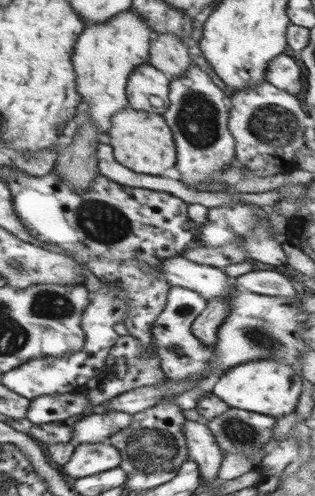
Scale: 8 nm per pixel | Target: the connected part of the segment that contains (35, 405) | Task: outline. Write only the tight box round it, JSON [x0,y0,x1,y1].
[26,389,89,425]

